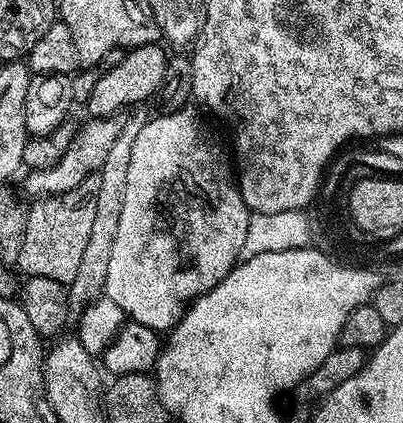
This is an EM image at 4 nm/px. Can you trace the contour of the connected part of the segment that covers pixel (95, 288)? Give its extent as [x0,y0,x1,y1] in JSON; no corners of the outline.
[67,116,143,312]

